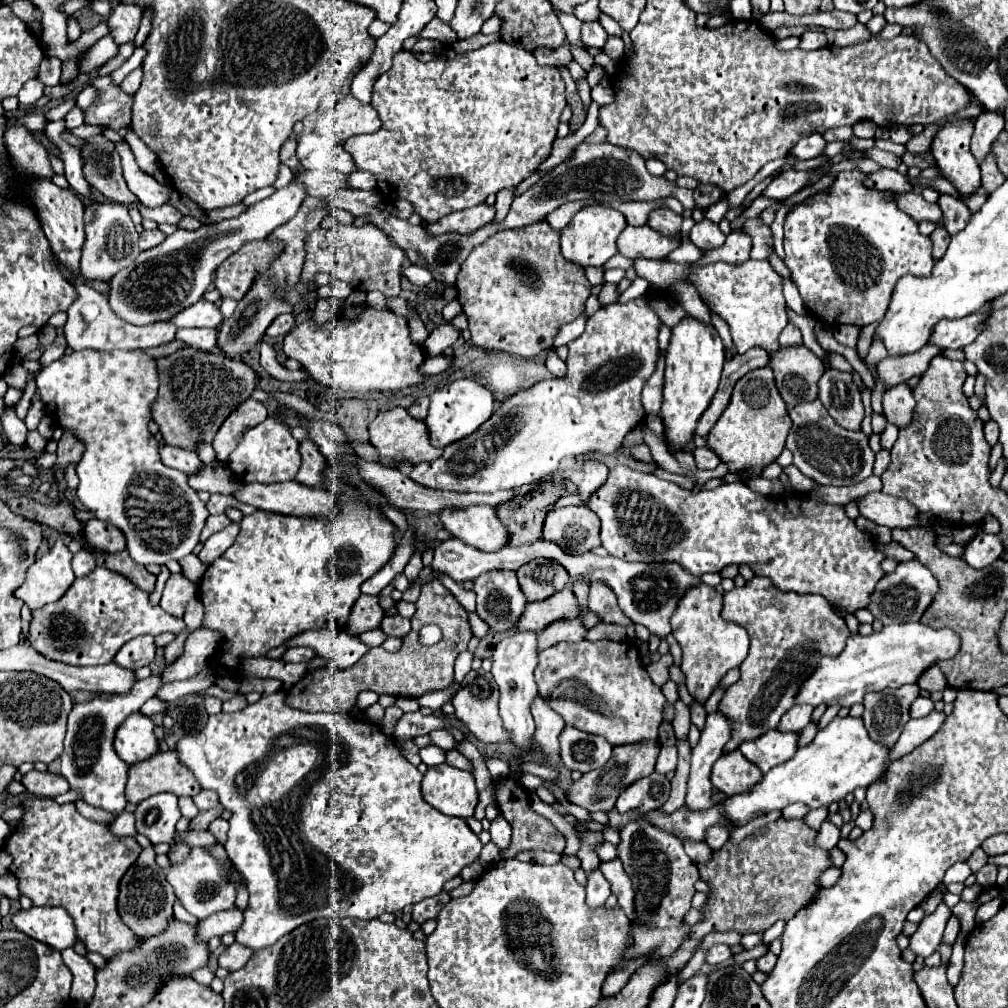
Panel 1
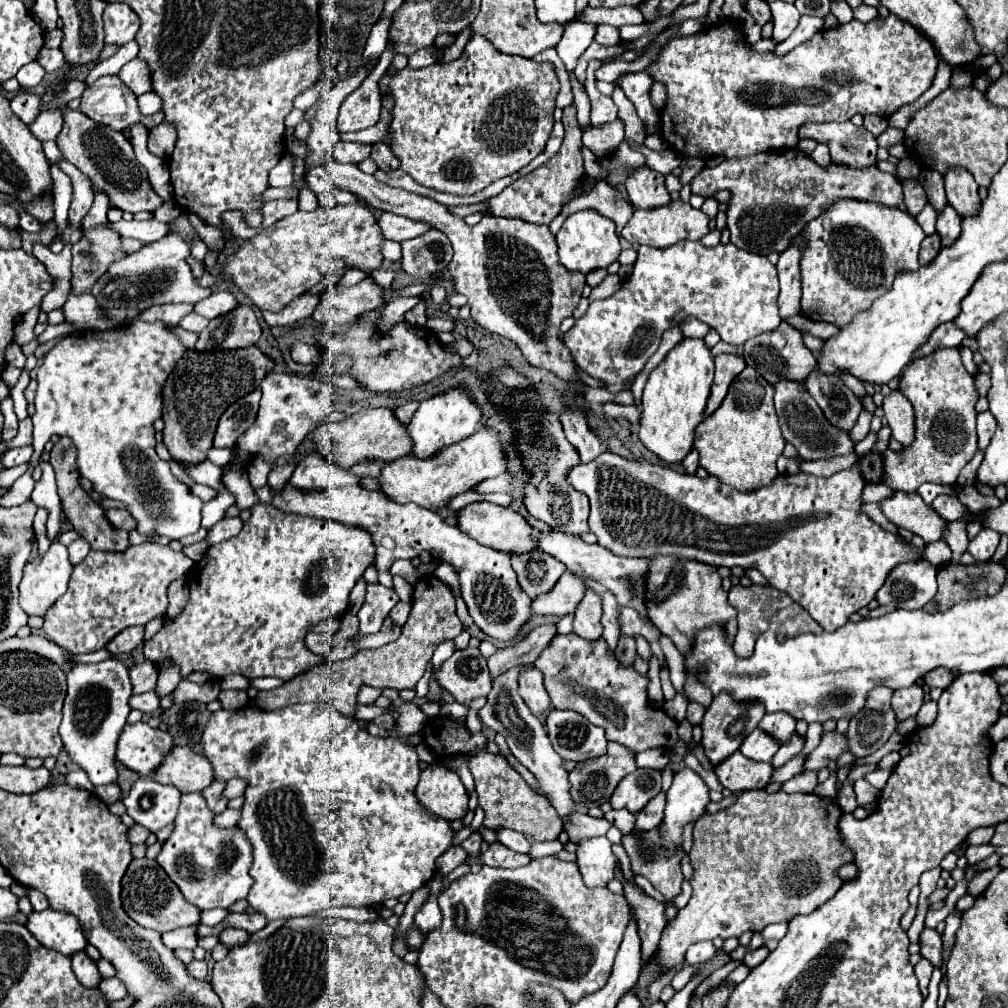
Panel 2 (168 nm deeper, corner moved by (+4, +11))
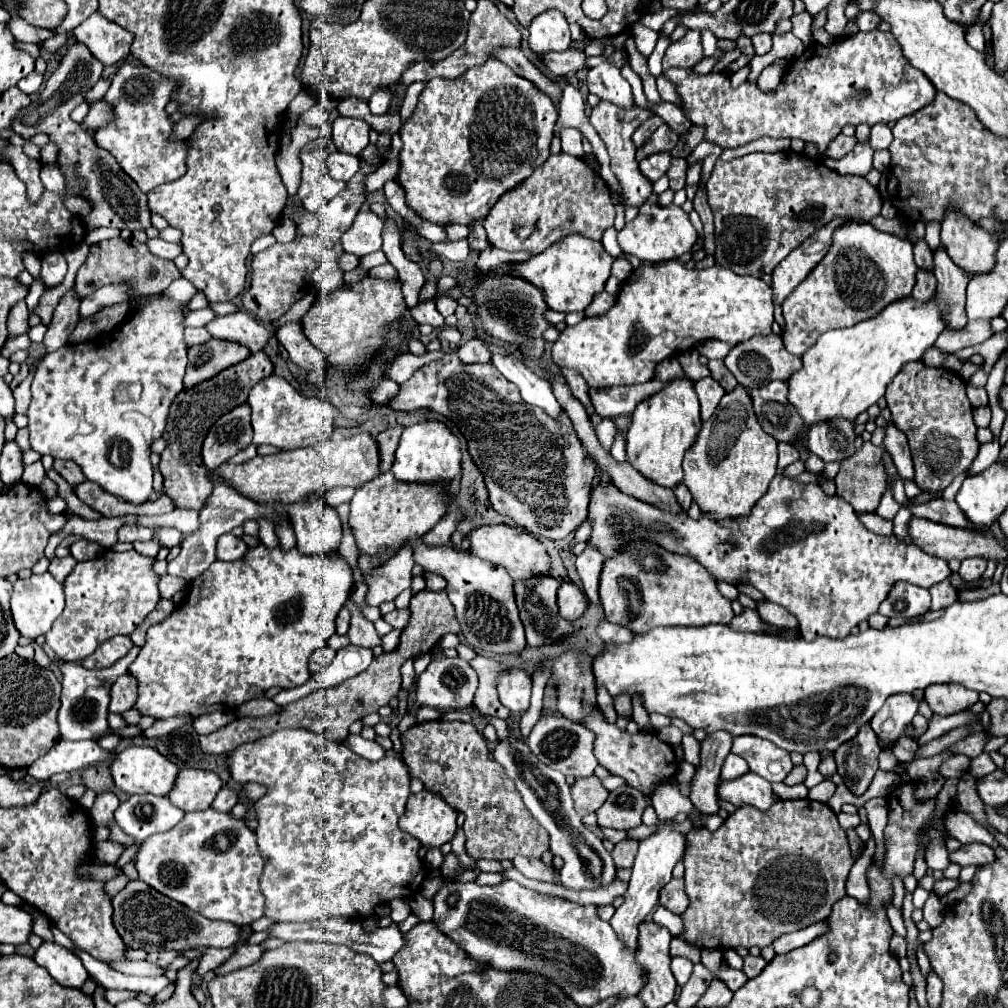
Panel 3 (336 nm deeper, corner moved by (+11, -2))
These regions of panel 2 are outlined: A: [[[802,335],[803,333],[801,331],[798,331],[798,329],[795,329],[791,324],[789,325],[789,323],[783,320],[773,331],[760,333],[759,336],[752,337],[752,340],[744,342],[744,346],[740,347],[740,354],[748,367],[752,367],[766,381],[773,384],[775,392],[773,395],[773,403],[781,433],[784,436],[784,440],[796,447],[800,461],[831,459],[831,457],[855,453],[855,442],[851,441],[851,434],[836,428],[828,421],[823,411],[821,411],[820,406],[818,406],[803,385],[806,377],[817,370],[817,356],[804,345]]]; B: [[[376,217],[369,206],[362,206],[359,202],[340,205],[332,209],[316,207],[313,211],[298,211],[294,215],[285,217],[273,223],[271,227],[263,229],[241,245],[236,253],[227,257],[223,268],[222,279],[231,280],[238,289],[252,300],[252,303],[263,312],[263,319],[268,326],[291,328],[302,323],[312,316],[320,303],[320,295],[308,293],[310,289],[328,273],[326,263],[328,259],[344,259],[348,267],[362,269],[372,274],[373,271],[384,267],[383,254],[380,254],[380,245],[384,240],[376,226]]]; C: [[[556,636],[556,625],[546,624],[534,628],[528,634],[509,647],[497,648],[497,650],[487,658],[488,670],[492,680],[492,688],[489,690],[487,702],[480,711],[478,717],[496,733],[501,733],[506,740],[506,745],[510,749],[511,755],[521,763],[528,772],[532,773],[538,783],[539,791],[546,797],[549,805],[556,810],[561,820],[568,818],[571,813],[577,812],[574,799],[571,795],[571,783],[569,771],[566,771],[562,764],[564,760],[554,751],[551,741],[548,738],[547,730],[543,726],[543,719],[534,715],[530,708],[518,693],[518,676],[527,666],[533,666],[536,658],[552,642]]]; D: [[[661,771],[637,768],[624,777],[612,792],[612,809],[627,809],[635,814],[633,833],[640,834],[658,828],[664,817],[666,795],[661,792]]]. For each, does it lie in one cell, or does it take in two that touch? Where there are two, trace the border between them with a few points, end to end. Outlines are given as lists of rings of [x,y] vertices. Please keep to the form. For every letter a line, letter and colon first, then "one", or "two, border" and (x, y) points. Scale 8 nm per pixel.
A: two, border (802, 382), (783, 379), (773, 384)
B: two, border (307, 292), (299, 294), (278, 311), (265, 310), (263, 312)
C: two, border (526, 666), (514, 666), (492, 681)
D: two, border (660, 792), (638, 812), (634, 813)

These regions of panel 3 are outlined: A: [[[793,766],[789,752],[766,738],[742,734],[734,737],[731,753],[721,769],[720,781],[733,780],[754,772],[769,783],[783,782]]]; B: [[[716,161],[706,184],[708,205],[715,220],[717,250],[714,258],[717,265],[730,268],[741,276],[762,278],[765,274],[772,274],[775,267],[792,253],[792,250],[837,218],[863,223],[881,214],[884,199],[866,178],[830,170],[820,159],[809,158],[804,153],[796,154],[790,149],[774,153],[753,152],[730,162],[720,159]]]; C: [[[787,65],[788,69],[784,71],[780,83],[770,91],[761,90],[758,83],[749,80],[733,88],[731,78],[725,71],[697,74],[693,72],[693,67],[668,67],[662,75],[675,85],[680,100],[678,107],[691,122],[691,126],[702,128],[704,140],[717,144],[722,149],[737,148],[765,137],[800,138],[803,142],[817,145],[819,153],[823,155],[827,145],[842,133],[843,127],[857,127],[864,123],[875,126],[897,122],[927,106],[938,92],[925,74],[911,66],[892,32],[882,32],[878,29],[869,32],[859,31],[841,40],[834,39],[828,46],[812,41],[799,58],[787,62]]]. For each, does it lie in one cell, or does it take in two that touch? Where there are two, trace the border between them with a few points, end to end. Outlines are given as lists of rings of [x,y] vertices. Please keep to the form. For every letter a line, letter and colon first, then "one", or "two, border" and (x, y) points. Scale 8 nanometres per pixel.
A: two, border (731, 753), (741, 755), (747, 762), (750, 771)
B: one
C: one

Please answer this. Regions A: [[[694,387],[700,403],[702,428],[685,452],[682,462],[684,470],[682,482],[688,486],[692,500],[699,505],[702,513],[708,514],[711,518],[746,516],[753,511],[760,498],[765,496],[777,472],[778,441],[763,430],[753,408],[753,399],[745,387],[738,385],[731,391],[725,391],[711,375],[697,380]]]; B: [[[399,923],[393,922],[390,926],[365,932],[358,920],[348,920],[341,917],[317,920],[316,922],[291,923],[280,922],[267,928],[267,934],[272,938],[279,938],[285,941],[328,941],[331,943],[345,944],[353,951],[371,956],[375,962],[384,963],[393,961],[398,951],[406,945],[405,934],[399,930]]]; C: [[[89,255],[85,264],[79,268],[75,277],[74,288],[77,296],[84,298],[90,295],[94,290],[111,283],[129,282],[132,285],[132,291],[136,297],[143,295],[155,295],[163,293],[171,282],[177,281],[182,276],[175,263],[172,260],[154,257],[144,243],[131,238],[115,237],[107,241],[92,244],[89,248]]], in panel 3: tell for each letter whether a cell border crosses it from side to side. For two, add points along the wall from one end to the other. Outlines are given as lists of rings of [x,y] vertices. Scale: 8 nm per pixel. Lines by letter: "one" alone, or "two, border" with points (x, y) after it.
A: two, border (726, 391), (718, 401), (711, 416), (702, 423)
B: one
C: one

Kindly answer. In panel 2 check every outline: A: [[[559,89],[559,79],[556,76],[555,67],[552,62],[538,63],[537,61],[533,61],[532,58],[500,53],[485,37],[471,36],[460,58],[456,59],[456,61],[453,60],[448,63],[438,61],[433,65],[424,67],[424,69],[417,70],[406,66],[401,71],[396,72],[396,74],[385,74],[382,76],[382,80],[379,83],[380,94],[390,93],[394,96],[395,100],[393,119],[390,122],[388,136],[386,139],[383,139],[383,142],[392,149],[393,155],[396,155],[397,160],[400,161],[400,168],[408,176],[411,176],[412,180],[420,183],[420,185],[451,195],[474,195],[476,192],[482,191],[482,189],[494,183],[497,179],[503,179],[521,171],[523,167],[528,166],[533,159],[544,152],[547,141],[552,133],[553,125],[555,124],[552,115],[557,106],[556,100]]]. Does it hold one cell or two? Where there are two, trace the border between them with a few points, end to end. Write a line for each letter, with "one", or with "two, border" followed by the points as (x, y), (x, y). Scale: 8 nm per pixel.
A: one

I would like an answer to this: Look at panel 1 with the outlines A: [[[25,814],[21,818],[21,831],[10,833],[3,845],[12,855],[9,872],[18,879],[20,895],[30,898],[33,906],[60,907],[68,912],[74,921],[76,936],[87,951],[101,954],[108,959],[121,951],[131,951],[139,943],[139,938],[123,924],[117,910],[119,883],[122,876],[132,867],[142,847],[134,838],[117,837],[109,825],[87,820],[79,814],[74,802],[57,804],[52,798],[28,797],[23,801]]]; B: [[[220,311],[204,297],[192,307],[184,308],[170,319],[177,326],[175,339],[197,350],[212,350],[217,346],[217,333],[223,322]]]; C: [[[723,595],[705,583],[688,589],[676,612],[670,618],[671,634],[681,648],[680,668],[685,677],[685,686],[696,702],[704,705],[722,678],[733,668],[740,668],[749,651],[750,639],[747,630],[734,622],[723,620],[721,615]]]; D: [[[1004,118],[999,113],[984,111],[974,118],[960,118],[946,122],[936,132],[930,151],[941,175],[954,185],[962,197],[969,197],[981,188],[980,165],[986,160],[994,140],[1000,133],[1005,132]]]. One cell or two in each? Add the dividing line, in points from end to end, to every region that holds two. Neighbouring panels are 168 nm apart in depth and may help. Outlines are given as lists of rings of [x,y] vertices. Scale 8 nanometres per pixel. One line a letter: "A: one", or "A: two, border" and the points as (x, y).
A: one
B: two, border (177, 328), (183, 326), (203, 326), (217, 330)
C: one
D: two, border (975, 120), (970, 138), (970, 150), (979, 165)

